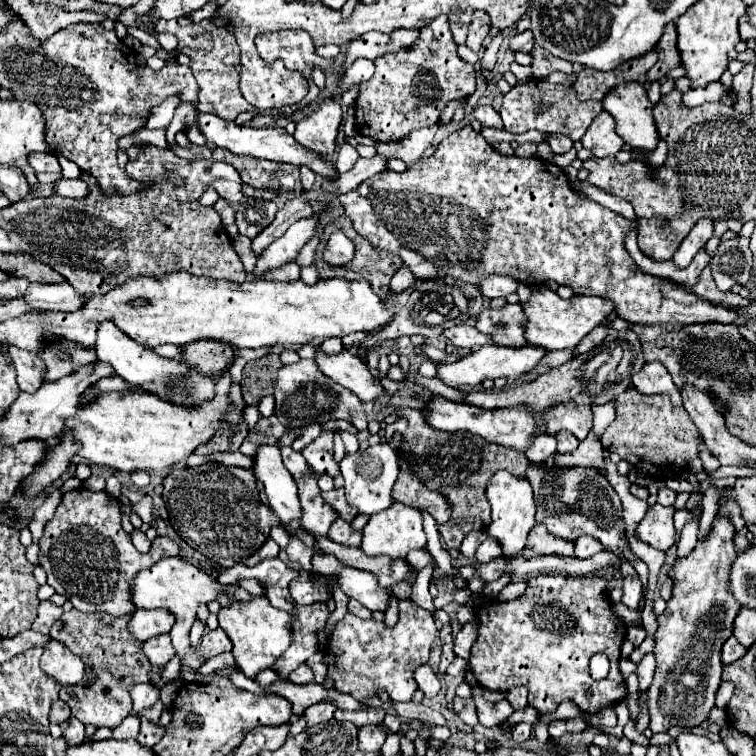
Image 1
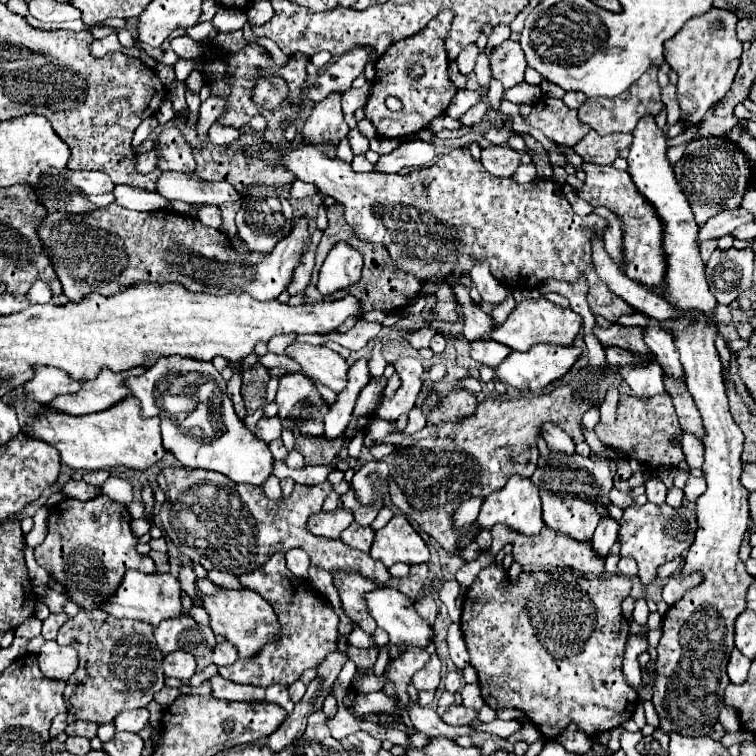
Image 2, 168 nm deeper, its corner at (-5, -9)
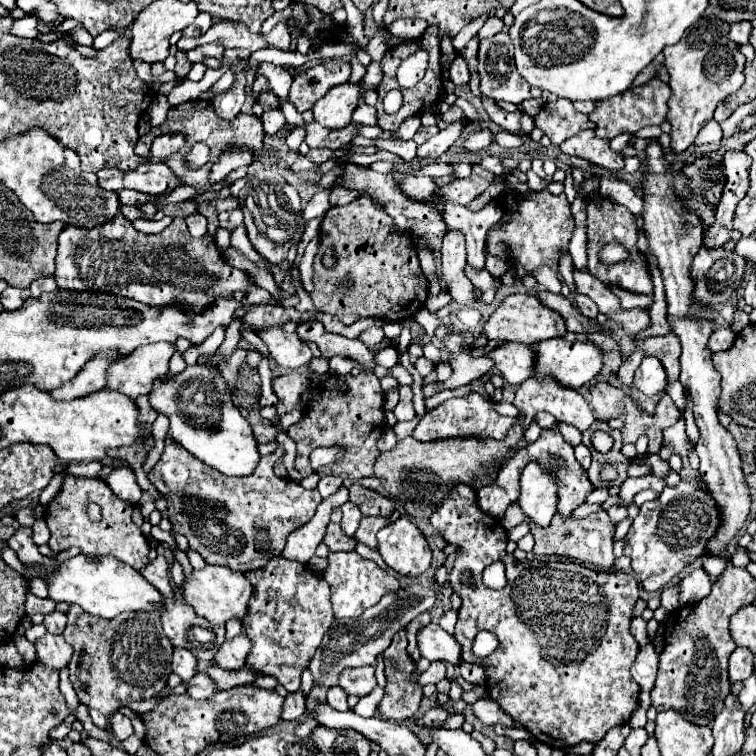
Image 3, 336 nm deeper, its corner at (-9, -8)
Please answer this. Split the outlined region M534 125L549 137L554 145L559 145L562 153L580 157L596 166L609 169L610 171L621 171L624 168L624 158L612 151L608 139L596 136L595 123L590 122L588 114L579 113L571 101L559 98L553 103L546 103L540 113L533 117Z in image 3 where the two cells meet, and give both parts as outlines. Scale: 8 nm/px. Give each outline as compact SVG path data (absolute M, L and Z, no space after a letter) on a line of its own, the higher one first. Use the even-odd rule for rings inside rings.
M563 98L544 104L540 113L533 119L535 127L557 146L582 131L595 130L595 123L590 122L588 114L579 113L571 101Z
M593 129L582 131L565 139L559 148L566 155L580 157L610 171L621 171L624 168L624 158L612 151L608 139L597 137Z

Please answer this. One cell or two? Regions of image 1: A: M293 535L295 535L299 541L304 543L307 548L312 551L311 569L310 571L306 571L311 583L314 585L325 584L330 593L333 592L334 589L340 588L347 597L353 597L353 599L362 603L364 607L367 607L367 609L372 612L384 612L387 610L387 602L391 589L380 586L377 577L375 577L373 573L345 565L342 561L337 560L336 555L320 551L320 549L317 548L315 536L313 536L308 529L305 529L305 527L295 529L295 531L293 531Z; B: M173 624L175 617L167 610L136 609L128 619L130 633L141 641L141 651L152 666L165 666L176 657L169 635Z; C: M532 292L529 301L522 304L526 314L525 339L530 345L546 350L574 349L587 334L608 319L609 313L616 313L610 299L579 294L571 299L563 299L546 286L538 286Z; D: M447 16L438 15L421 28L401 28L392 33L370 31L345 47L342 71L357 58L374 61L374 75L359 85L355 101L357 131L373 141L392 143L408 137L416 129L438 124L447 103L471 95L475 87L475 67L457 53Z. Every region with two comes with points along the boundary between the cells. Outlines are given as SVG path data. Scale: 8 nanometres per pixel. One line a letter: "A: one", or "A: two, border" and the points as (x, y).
A: one
B: two, border (168, 632), (156, 634), (141, 642)
C: one
D: two, border (418, 28), (416, 38), (410, 47), (386, 52), (373, 60)

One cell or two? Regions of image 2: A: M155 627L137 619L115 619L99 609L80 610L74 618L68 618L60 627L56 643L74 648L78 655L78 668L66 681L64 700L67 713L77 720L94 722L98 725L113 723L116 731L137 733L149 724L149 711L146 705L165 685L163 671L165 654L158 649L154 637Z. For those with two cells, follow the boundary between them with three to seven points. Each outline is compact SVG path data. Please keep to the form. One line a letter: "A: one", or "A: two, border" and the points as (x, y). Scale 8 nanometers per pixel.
A: two, border (145, 707), (123, 710), (113, 719), (113, 722)

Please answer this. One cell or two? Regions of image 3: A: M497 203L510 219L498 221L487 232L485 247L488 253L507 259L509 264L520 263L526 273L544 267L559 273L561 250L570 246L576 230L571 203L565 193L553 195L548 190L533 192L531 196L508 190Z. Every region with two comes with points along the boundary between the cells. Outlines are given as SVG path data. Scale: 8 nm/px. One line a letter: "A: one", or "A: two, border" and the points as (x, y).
A: one

